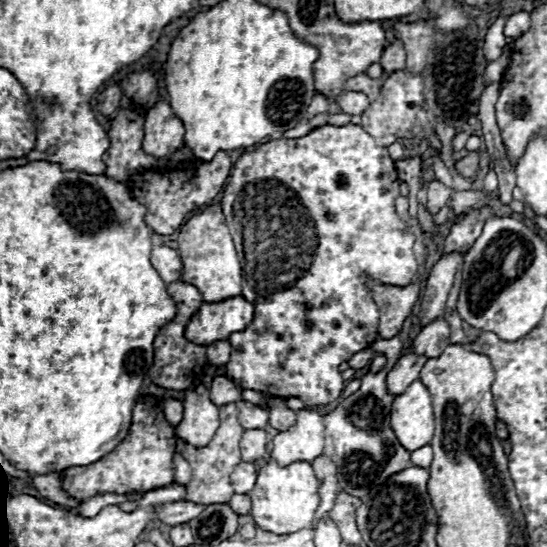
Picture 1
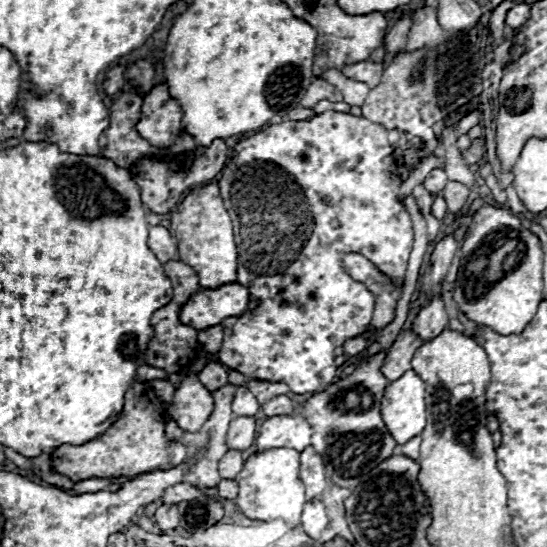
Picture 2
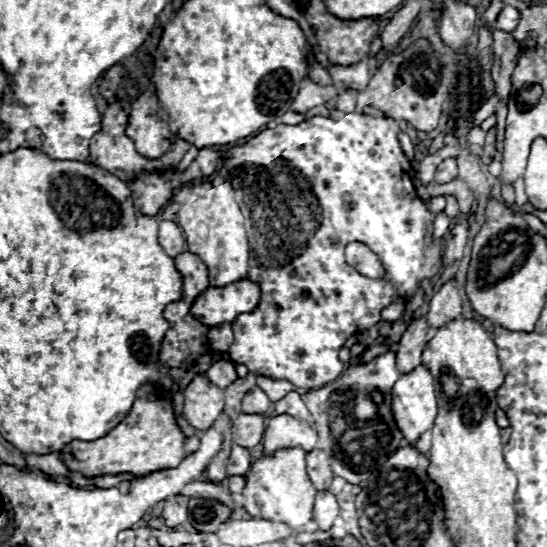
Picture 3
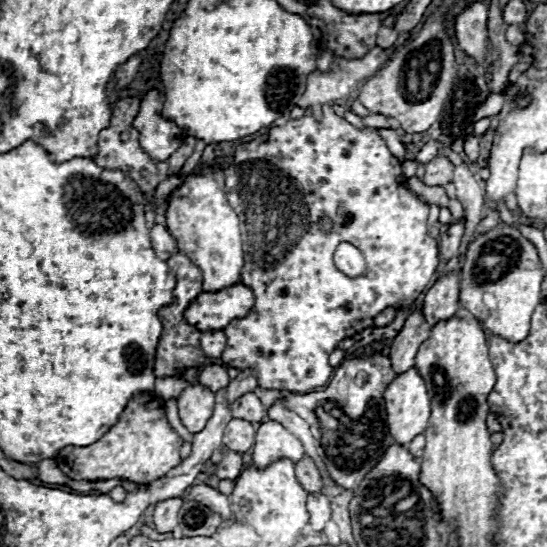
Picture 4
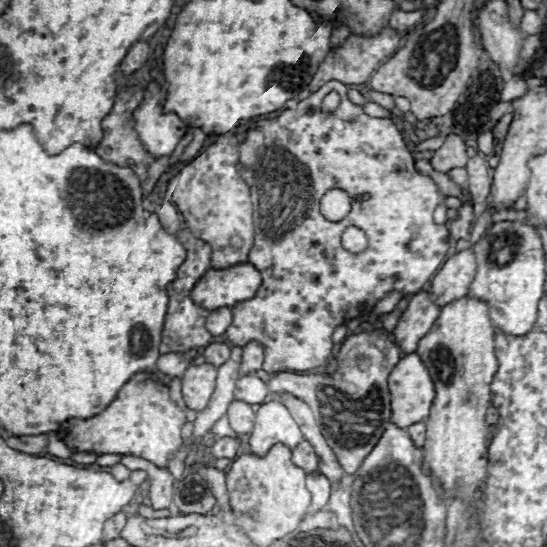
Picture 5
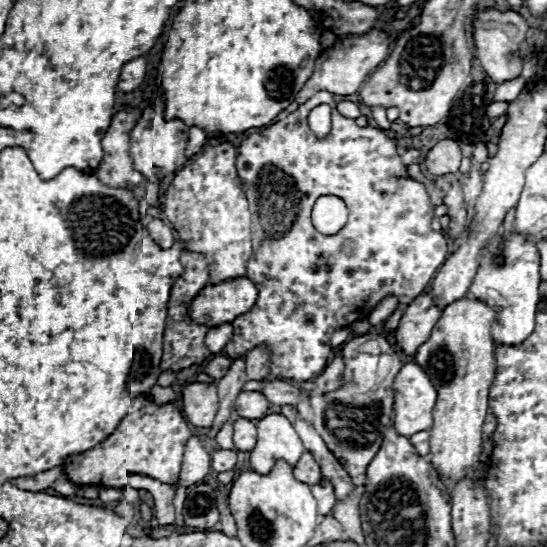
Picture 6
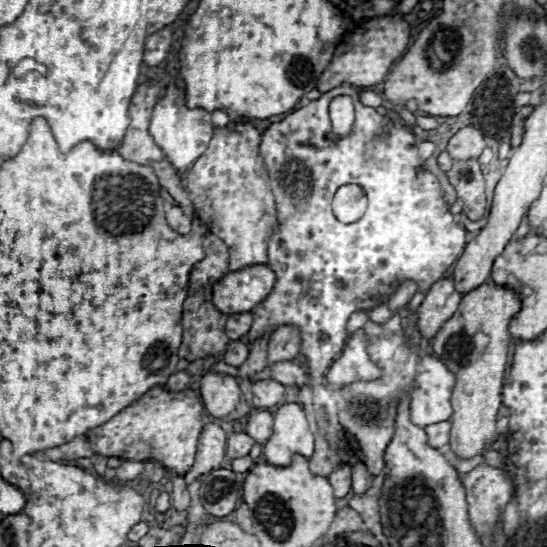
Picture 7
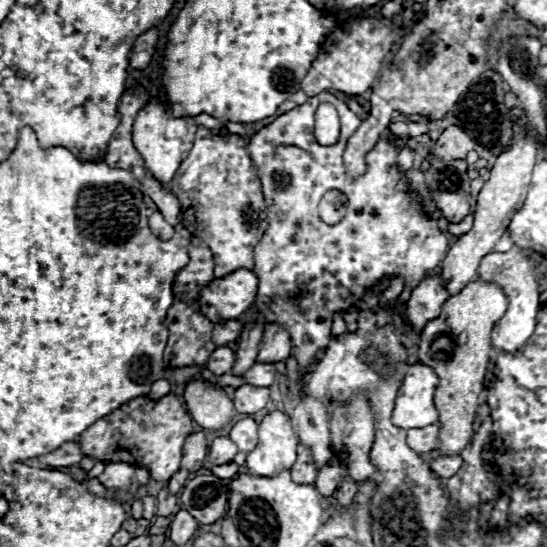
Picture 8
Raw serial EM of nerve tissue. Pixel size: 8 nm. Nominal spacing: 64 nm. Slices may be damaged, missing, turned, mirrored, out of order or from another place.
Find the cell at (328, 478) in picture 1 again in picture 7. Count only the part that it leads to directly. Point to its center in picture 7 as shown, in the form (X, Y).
(321, 463)

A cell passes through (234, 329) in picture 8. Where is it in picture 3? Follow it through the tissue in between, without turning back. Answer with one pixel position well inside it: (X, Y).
(221, 337)

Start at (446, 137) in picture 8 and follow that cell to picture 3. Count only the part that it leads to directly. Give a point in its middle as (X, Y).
(447, 172)

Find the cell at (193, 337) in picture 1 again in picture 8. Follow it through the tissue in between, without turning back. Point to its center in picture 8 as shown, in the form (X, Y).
(228, 299)

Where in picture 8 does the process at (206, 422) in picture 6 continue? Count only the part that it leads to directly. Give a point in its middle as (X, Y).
(209, 404)

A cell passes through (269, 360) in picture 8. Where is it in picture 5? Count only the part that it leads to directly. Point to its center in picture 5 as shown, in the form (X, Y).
(253, 355)

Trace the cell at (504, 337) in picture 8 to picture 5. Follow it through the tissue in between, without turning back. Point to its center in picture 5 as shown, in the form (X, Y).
(512, 290)

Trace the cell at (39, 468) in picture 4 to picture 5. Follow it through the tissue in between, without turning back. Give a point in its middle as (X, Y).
(56, 447)

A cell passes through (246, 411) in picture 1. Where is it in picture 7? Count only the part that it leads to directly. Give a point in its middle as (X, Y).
(267, 394)

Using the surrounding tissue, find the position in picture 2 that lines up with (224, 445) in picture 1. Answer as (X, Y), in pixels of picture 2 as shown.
(213, 428)

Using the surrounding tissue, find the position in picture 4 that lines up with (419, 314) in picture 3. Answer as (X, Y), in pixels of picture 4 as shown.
(410, 319)

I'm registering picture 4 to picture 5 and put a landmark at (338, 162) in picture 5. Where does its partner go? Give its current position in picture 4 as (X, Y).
(328, 179)

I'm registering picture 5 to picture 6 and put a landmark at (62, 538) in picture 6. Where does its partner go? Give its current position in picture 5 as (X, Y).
(59, 503)

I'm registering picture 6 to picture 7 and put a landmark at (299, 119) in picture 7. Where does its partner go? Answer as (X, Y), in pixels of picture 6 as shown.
(279, 131)

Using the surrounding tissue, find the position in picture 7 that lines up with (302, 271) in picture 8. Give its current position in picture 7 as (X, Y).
(318, 266)

